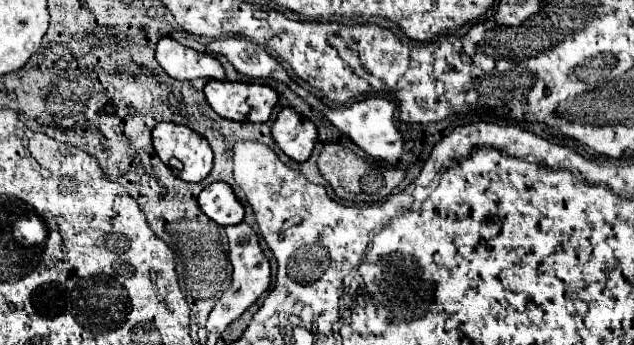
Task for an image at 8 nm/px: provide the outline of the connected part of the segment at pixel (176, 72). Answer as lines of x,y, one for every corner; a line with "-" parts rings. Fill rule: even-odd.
171,37
159,39
155,57
159,65
165,69
165,73
179,81
199,79
199,77
219,79
219,81
225,79
223,65
217,61
217,57
185,47

